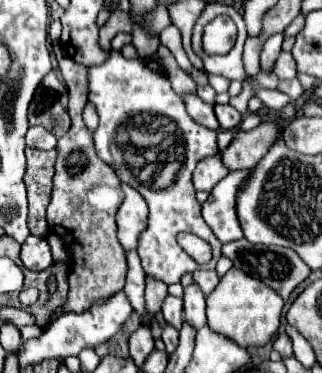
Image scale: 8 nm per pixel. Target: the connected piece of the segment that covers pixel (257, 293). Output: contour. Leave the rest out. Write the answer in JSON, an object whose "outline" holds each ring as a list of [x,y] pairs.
{"outline":[[[231,267],[219,281],[213,293],[207,295],[207,323],[209,329],[215,333],[221,333],[223,337],[235,341],[237,345],[249,349],[249,347],[263,347],[269,343],[269,339],[279,329],[283,299],[259,283],[257,279],[251,279],[249,275],[243,275],[243,271],[237,271]]]}

